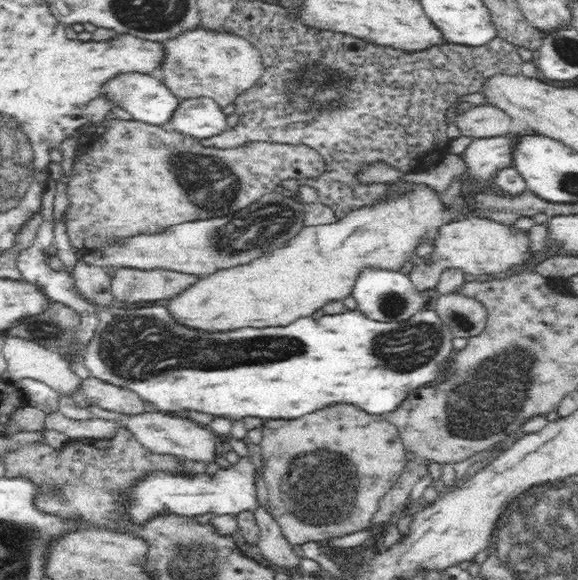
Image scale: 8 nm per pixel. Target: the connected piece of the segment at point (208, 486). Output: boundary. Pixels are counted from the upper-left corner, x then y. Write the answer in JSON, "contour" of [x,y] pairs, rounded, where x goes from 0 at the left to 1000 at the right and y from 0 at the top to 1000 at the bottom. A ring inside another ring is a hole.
{"contour":[[[431,788],[415,790],[396,810],[377,810],[369,819],[356,816],[298,817],[272,816],[251,824],[240,838],[234,838],[225,864],[225,886],[237,900],[251,900],[263,888],[296,881],[317,890],[344,890],[356,884],[372,888],[438,881],[446,871],[441,840],[441,802]]]}

